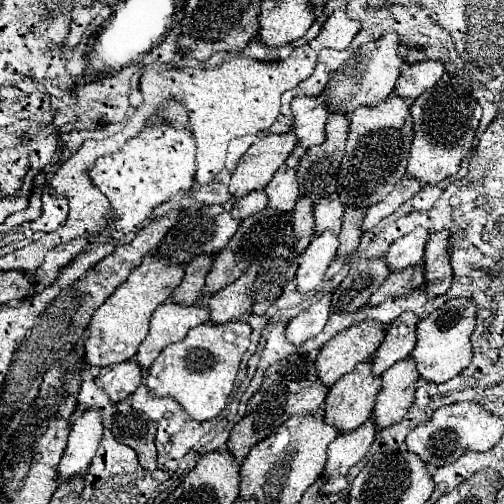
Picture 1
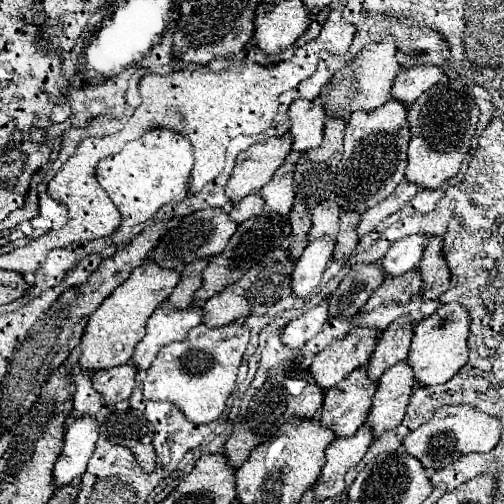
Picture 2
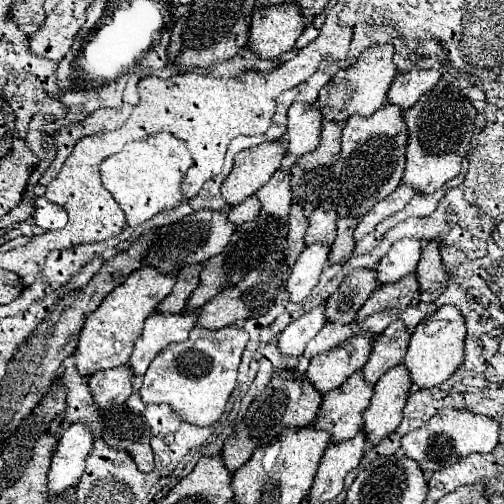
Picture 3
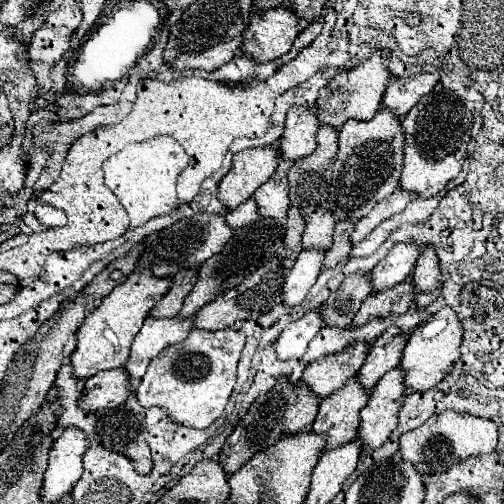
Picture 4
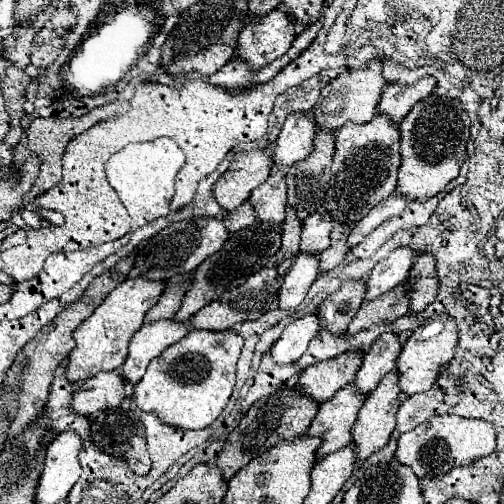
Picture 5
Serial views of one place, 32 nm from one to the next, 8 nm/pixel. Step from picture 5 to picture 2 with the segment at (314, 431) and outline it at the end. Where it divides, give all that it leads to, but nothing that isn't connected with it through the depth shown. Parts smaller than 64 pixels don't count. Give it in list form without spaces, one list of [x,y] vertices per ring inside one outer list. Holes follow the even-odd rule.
[[[356,368],[348,380],[342,380],[336,388],[324,394],[320,410],[320,426],[330,428],[336,438],[354,436],[364,424],[366,412],[372,406],[376,382],[366,378],[366,368]]]

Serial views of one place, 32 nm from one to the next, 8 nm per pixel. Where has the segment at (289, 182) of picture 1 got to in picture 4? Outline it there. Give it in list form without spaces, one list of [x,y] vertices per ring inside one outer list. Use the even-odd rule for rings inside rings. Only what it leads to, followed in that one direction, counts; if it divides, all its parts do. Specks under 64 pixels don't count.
[[[280,162],[276,172],[270,176],[270,180],[254,192],[252,198],[256,200],[258,214],[262,218],[272,218],[272,220],[286,218],[286,210],[290,206],[288,178],[286,178],[288,168],[290,168],[290,162]]]

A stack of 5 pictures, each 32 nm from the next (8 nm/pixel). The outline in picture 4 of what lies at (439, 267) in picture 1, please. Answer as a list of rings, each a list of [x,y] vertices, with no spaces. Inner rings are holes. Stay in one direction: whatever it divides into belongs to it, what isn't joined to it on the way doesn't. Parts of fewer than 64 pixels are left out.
[[[424,248],[418,256],[416,268],[412,270],[412,280],[416,284],[416,296],[414,296],[414,308],[424,308],[432,304],[442,286],[442,276],[438,268],[438,258],[432,248]]]

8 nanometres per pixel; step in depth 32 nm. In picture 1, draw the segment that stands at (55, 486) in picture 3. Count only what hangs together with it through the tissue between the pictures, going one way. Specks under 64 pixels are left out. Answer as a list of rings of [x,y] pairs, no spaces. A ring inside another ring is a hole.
[[[86,410],[74,416],[72,432],[68,434],[68,446],[56,468],[58,482],[64,482],[88,470],[88,464],[98,450],[100,438],[102,438],[102,422],[96,410]]]

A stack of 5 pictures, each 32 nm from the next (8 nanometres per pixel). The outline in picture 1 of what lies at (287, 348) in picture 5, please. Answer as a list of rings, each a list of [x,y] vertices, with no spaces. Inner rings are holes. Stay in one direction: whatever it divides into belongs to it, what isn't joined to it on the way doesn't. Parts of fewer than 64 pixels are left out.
[[[324,294],[320,298],[320,302],[312,304],[310,308],[306,308],[302,314],[298,314],[296,318],[292,318],[286,326],[286,340],[294,346],[300,346],[304,340],[312,338],[314,334],[318,334],[328,316],[330,316],[330,298],[332,294]]]

